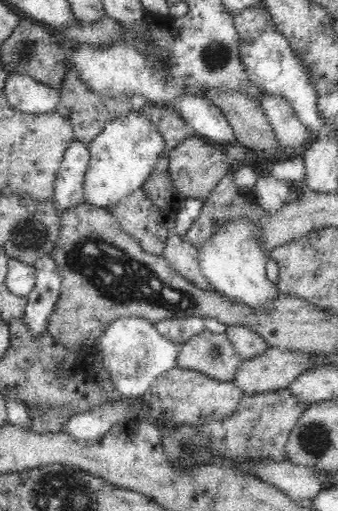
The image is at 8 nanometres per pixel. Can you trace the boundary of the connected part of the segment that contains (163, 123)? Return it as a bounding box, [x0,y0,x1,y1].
[139,102,190,153]

